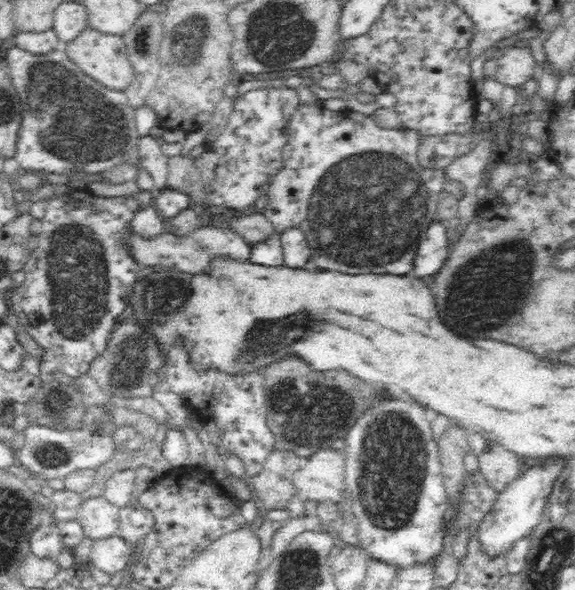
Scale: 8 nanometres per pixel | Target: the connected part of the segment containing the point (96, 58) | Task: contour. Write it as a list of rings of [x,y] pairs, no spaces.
[[[84,29],[79,37],[73,41],[64,43],[66,56],[69,55],[71,61],[75,61],[81,71],[85,71],[87,75],[91,75],[95,81],[99,81],[105,87],[117,89],[123,92],[123,89],[129,87],[129,83],[133,81],[133,67],[131,61],[127,57],[127,46],[122,36],[107,35],[107,33],[99,33],[96,29]]]

